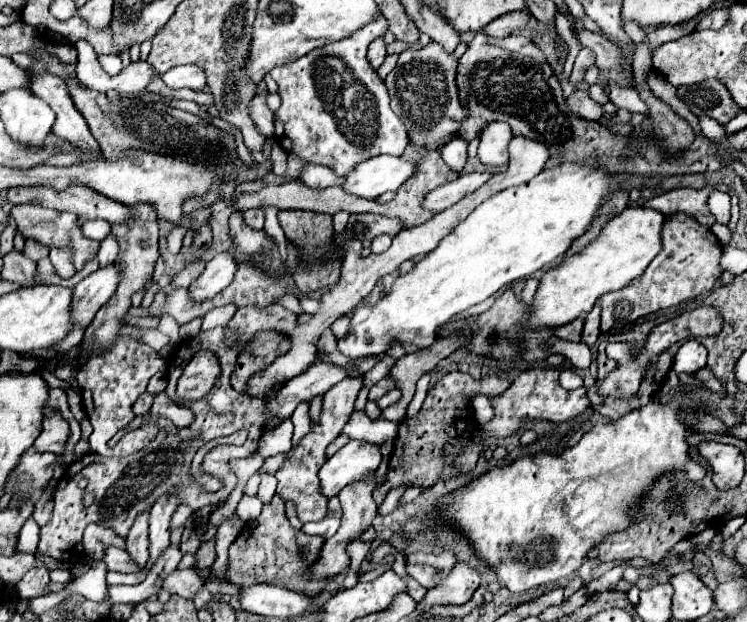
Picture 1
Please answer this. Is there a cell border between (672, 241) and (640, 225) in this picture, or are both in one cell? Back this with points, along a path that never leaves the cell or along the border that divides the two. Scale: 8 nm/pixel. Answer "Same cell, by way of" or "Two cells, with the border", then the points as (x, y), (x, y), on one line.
Two cells, with the border (645, 272), (645, 269), (648, 269), (649, 263), (655, 257), (658, 257), (658, 254), (661, 252), (661, 231), (664, 228), (666, 217)

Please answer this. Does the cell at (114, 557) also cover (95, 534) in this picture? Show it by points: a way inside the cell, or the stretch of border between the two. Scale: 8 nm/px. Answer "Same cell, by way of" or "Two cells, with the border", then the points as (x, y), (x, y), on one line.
Two cells, with the border (103, 559), (104, 552), (107, 547), (115, 546), (121, 549), (126, 548)

